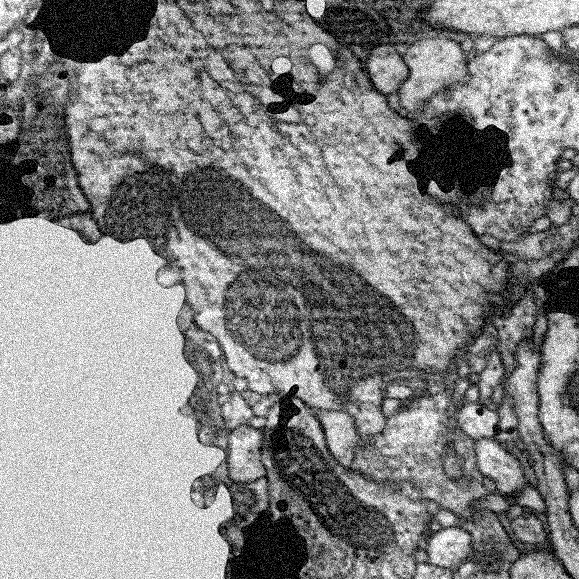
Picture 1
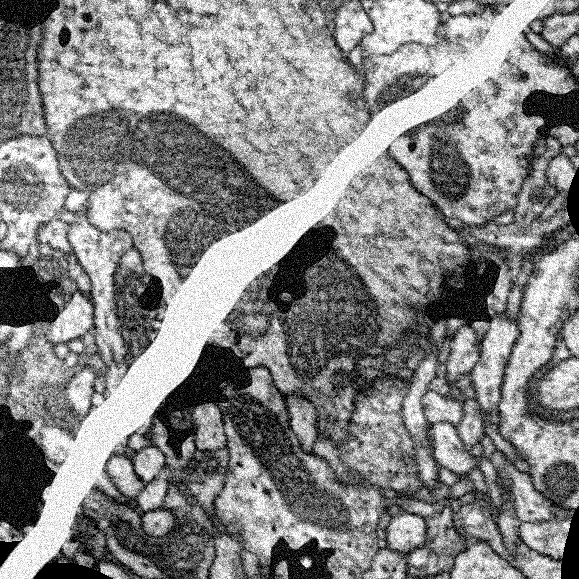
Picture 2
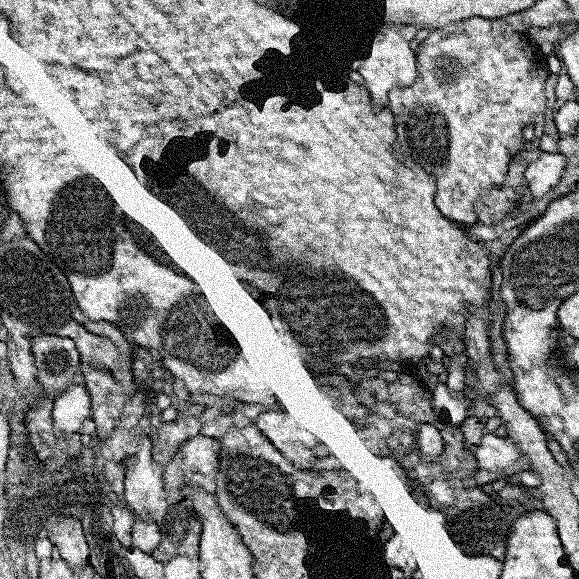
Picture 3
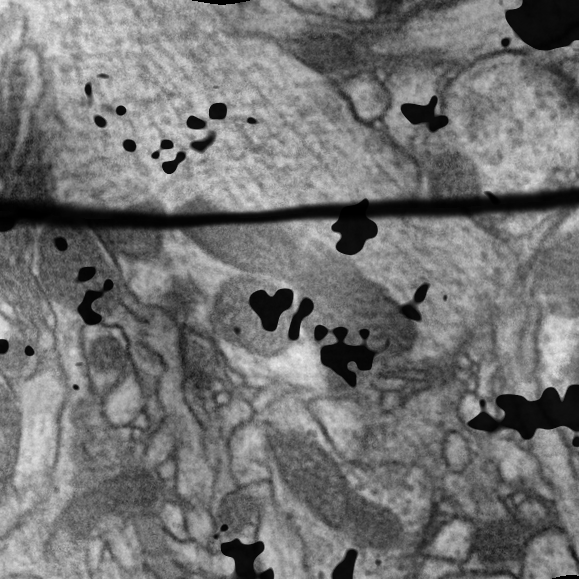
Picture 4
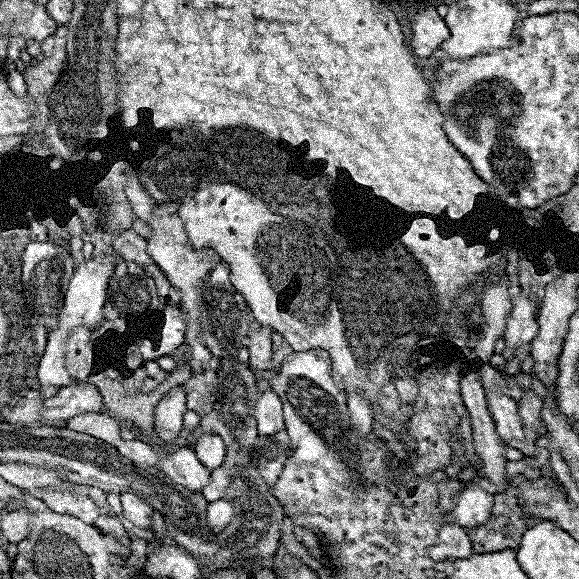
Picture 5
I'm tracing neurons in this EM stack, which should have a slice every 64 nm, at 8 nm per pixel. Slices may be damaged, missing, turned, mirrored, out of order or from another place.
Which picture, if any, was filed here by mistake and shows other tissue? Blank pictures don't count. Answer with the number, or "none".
none

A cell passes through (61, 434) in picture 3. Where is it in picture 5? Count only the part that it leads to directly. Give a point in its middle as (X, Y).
(170, 334)

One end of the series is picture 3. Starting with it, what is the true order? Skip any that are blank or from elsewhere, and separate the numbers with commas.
3, 4, 1, 2, 5

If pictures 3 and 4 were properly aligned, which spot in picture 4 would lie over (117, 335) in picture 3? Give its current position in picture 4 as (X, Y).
(167, 321)

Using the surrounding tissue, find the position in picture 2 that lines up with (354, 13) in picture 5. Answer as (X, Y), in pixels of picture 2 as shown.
(282, 7)

